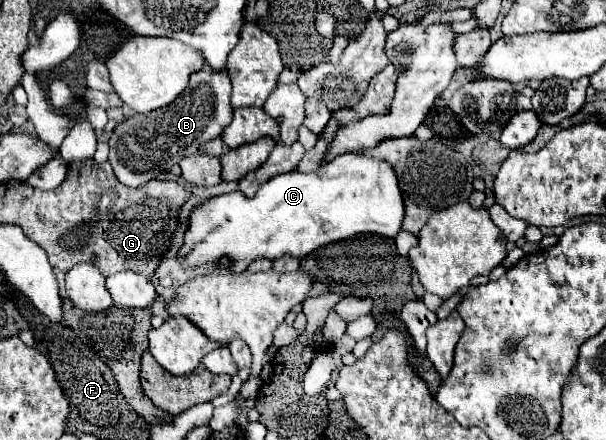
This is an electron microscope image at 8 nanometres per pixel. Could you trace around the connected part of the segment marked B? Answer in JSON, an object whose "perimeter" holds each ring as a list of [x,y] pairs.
{"perimeter":[[[199,71],[191,75],[189,87],[181,93],[181,97],[177,97],[177,101],[153,113],[133,115],[131,119],[119,123],[109,137],[109,163],[113,165],[117,179],[127,187],[145,185],[177,165],[181,157],[195,153],[205,141],[219,137],[233,119],[229,97],[231,85],[227,73]]]}

